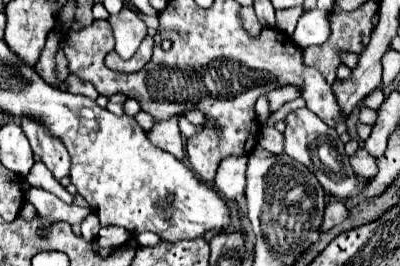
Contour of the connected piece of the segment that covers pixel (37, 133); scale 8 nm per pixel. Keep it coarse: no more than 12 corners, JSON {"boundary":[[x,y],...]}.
{"boundary":[[21,118],[33,152],[57,180],[69,176],[67,148],[43,124]]}

